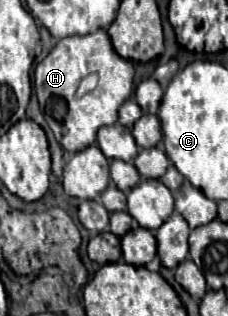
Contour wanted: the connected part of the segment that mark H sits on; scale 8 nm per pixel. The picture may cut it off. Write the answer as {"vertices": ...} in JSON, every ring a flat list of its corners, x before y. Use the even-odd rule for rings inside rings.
{"vertices":[[103,29,83,37,73,35,61,39,53,51,37,63,33,71,33,87,45,121,65,151,77,153,93,145,99,127,117,123,117,111,133,91,133,73,133,63,115,53,109,35],[89,73,99,75,99,85,85,95,77,95,81,79]]}

